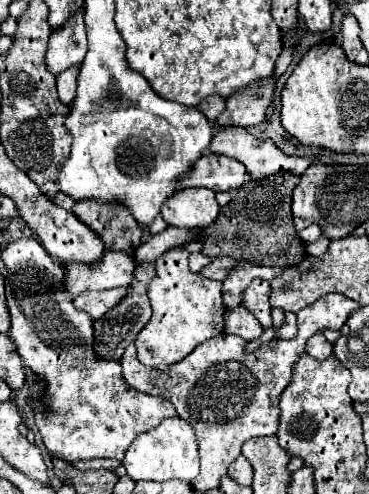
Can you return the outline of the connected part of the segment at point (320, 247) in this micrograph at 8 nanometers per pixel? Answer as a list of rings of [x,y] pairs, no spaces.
[[[321,235],[315,243],[309,243],[309,245],[305,245],[305,251],[307,251],[307,255],[315,255],[315,257],[321,257],[325,251],[327,251],[327,247],[329,247],[329,239],[327,239],[327,243],[325,243],[325,237]]]

